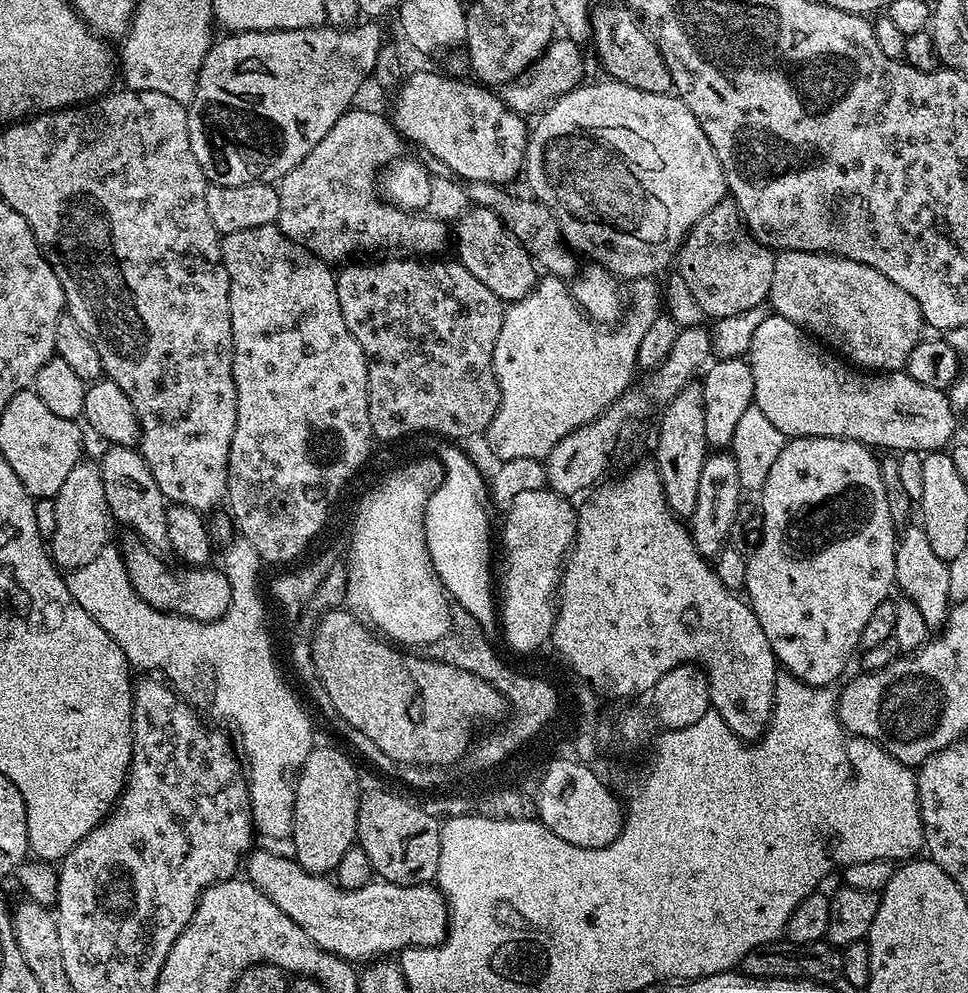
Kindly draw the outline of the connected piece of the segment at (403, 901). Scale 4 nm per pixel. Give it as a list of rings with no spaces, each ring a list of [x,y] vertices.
[[[256,851],[247,853],[246,879],[262,890],[286,918],[298,922],[319,948],[344,960],[356,956],[386,958],[392,948],[432,948],[448,933],[448,903],[435,883],[369,882],[358,890],[341,888],[327,875],[307,872],[291,855],[280,860],[276,852]]]

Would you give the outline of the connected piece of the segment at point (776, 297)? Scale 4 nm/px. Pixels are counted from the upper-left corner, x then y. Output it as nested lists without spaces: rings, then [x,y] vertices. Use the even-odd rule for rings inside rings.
[[[790,250],[776,252],[775,258],[774,278],[768,291],[771,311],[775,315],[794,322],[857,369],[887,374],[901,371],[907,365],[910,352],[922,339],[923,332],[920,331],[925,331],[926,325],[918,302],[914,302],[914,298],[910,298],[902,286],[894,286],[886,274],[878,274],[878,270],[862,262],[848,260],[845,256],[833,256],[830,252]]]

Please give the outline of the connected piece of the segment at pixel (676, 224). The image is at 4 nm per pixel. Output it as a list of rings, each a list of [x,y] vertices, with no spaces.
[[[604,78],[601,84],[584,82],[572,92],[556,98],[543,109],[543,114],[544,117],[536,125],[531,125],[525,152],[522,176],[523,179],[528,179],[527,191],[553,212],[560,222],[564,239],[577,253],[585,252],[591,263],[602,265],[618,278],[633,282],[644,277],[655,277],[655,272],[662,271],[667,264],[671,265],[675,261],[680,245],[690,229],[725,199],[728,183],[724,177],[722,162],[718,162],[718,154],[714,154],[714,146],[710,146],[710,138],[706,138],[698,118],[690,114],[688,107],[675,94],[647,93],[646,90],[638,90],[620,81]]]

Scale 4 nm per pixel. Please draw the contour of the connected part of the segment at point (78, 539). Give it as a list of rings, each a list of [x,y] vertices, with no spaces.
[[[81,459],[80,463],[66,474],[66,482],[56,491],[56,517],[54,534],[50,541],[52,563],[65,573],[70,573],[78,566],[86,566],[93,558],[98,558],[102,550],[109,547],[108,522],[110,513],[107,506],[106,492],[103,490],[102,474],[99,463]]]

